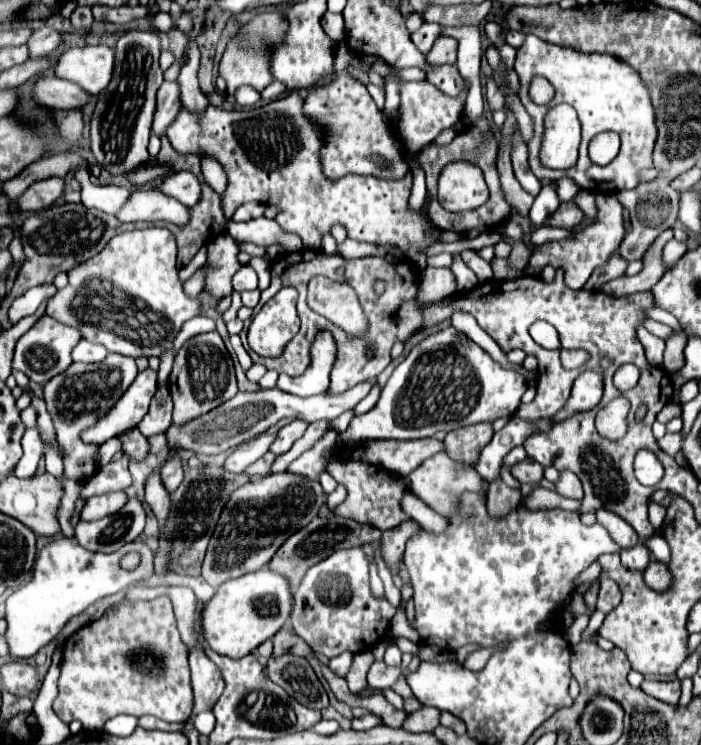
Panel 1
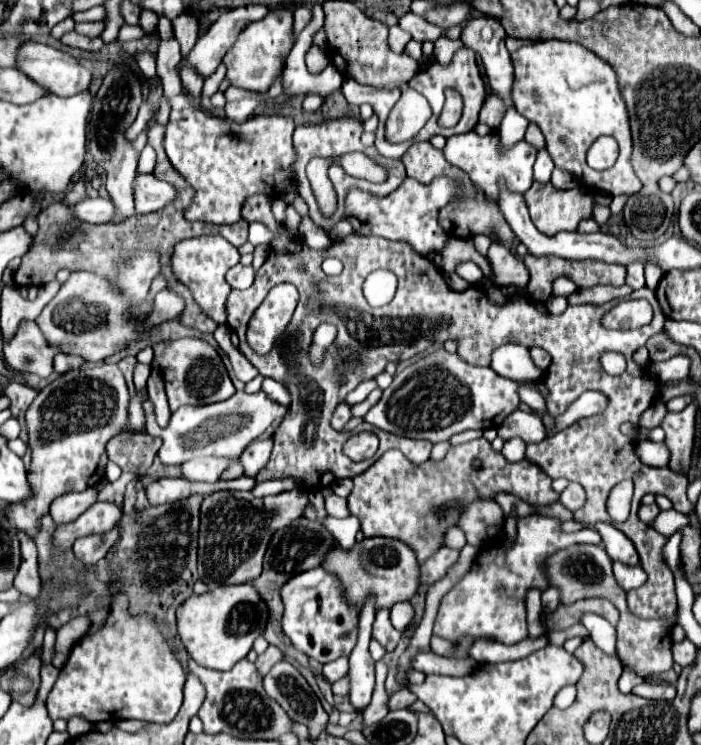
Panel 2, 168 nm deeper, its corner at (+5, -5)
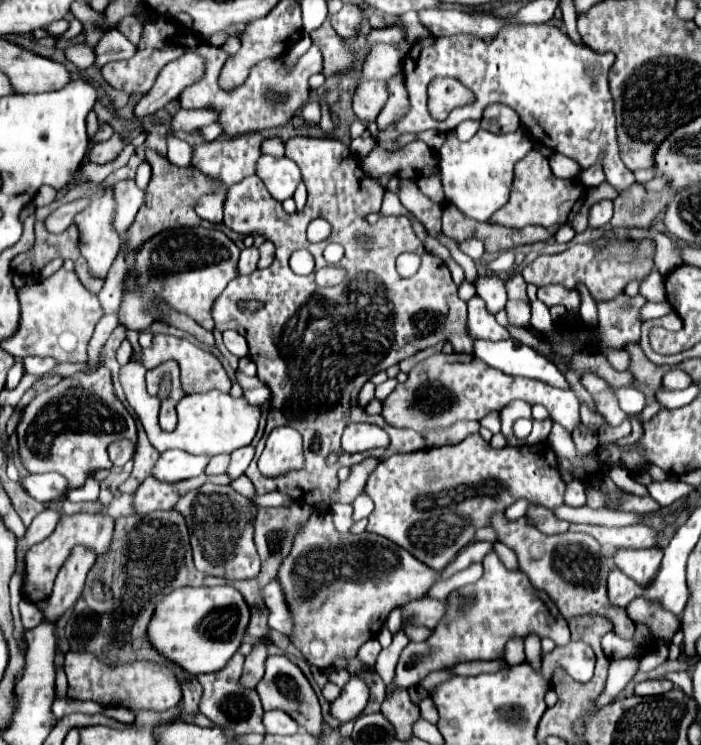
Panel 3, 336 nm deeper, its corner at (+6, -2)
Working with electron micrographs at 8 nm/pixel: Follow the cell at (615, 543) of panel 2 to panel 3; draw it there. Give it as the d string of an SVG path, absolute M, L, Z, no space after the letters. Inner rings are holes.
M619 548L615 554L615 566L637 584L649 586L649 580L657 576L661 558L663 558L663 552L657 548L647 548L647 550Z

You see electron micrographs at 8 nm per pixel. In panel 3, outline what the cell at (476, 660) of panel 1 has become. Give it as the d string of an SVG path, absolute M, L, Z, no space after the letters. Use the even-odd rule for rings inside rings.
M405 626L403 628L405 630L405 636L409 638L409 640L413 640L413 642L421 642L421 640L425 640L427 636L429 636L429 628L423 628L423 626Z

